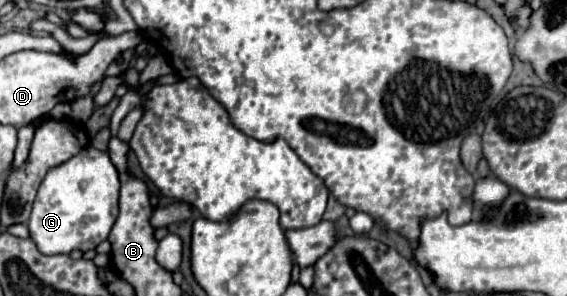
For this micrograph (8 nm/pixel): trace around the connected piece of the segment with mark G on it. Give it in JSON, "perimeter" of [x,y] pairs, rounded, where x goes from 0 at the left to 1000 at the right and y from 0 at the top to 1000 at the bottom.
{"perimeter":[[[164,493],[146,500],[136,527],[90,568],[58,682],[51,764],[51,804],[65,824],[72,858],[122,858],[129,845],[164,845],[189,811],[196,764],[206,743],[210,703],[210,581],[189,514]]]}

